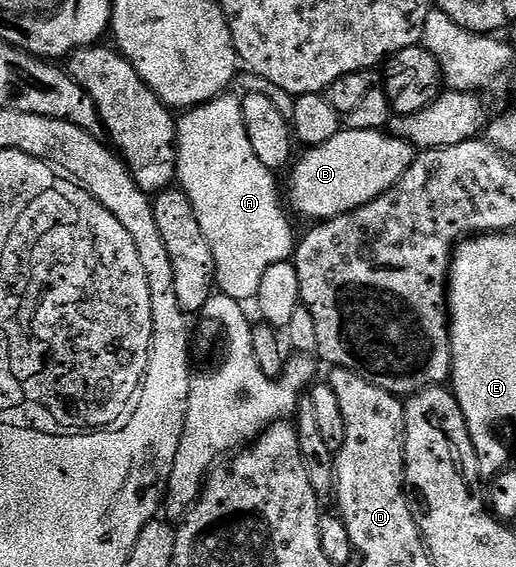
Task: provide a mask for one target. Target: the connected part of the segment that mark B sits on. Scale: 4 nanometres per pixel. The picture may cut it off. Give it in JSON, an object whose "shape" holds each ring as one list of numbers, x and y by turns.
{"shape":[[343,129,340,136,328,140,328,144,309,147,305,151,306,155,302,159,299,157,289,171,289,209,302,218,325,220,352,212,391,190,404,176,404,172,408,172,415,160,416,150,409,142,392,136,382,138,382,135,381,129]]}

